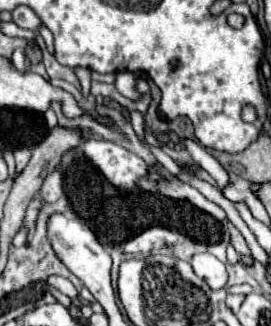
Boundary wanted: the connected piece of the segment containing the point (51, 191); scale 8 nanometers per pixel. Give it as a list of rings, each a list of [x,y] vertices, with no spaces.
[[[53,170],[45,178],[45,182],[41,186],[41,196],[43,196],[45,202],[55,202],[55,200],[59,200],[61,194],[63,194],[63,178],[61,178],[61,172],[59,170]]]

